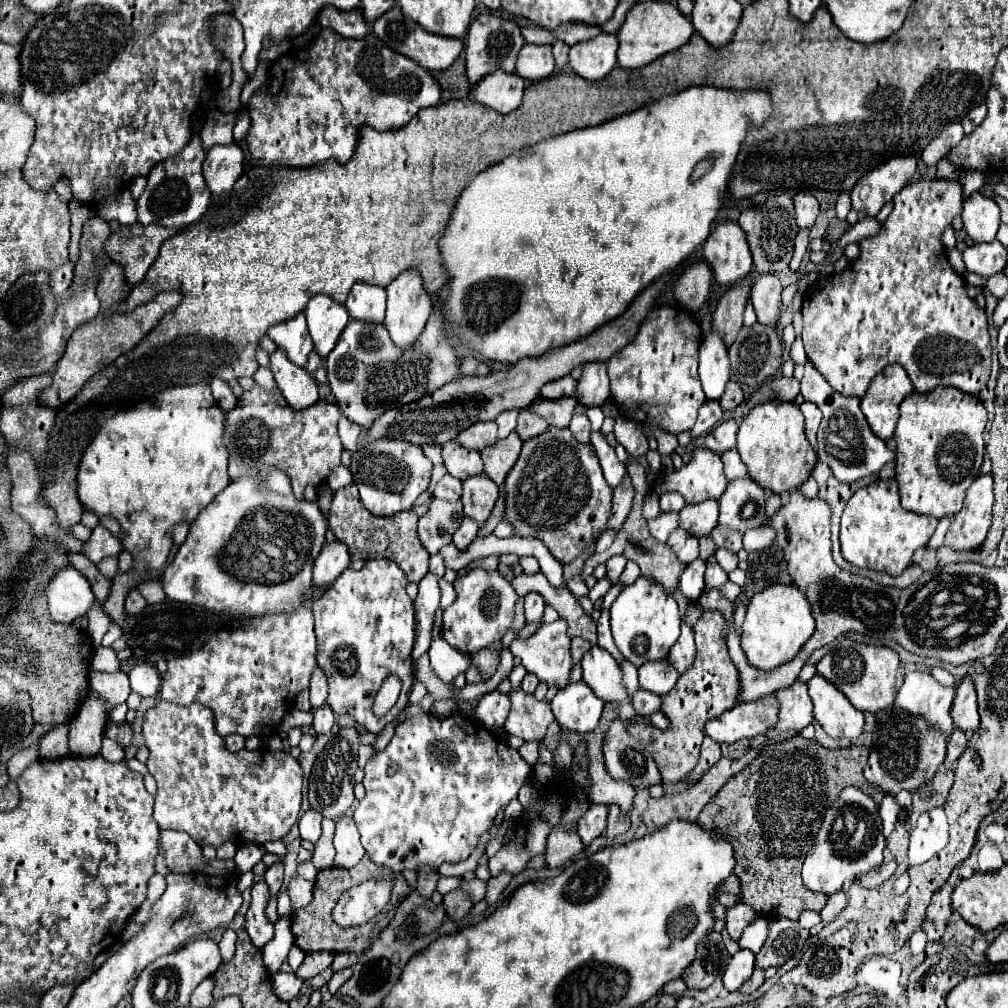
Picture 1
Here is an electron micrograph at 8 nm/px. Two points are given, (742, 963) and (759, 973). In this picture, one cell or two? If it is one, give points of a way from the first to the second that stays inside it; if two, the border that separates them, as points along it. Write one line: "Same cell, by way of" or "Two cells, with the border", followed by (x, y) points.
Two cells, with the border (740, 991), (741, 986), (751, 977), (751, 974), (753, 974), (753, 970), (756, 965)

